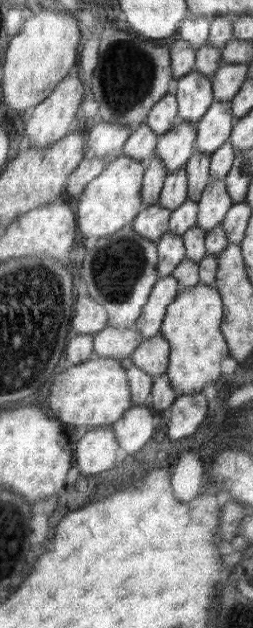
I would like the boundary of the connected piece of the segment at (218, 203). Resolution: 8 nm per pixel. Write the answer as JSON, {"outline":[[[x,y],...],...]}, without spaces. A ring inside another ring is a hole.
{"outline":[[[215,179],[205,190],[204,198],[200,201],[202,213],[198,225],[210,232],[224,223],[235,204],[226,179]]]}

